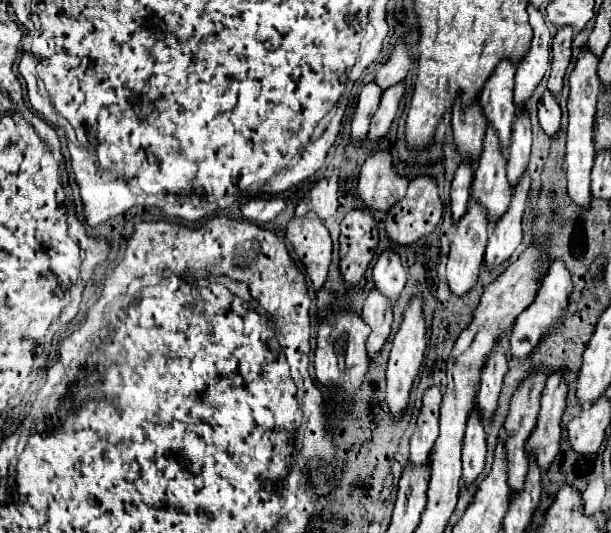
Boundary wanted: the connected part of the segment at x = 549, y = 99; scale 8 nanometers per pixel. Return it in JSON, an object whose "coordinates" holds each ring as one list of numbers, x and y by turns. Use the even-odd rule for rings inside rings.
{"coordinates":[[546,91,538,103,538,121,540,121,542,131,550,139,554,139,558,135,558,131,560,131,560,105,550,91]]}

